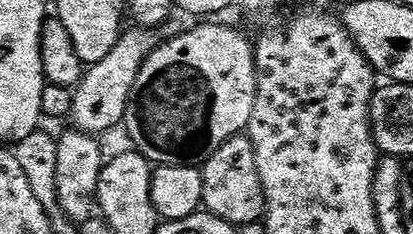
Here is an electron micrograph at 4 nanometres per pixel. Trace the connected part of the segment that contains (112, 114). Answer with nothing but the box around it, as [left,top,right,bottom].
[71,27,161,136]

